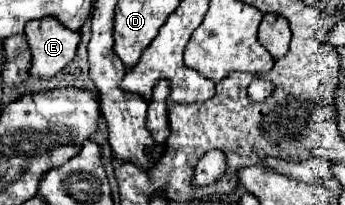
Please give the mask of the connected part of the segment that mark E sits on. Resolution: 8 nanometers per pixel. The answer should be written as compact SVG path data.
M53 16L27 22L25 34L33 54L33 78L53 78L59 74L75 58L81 42L81 32L65 28Z

